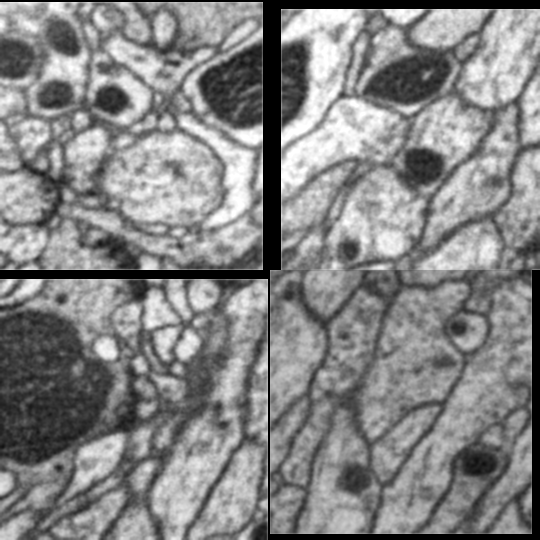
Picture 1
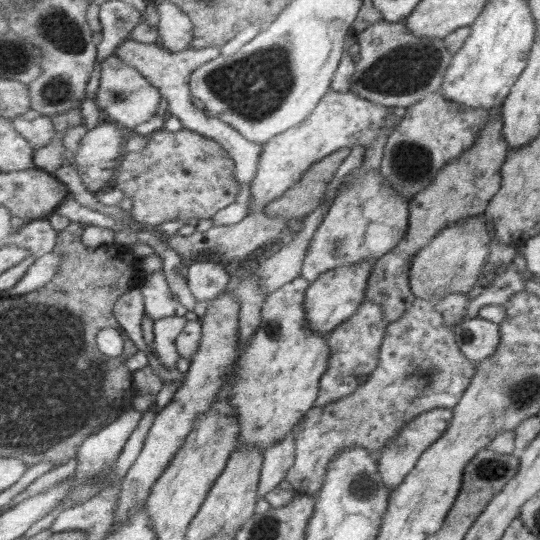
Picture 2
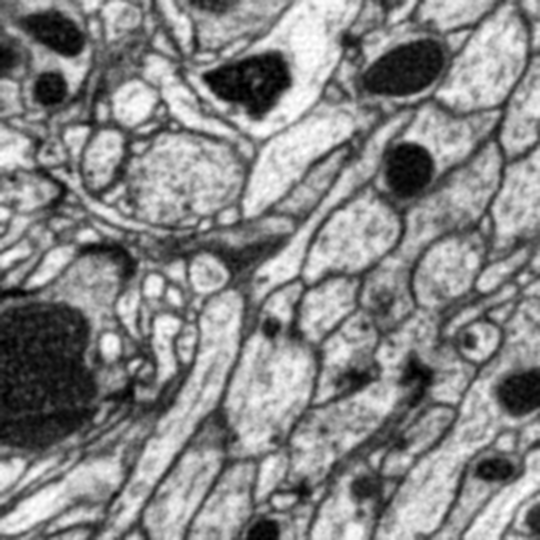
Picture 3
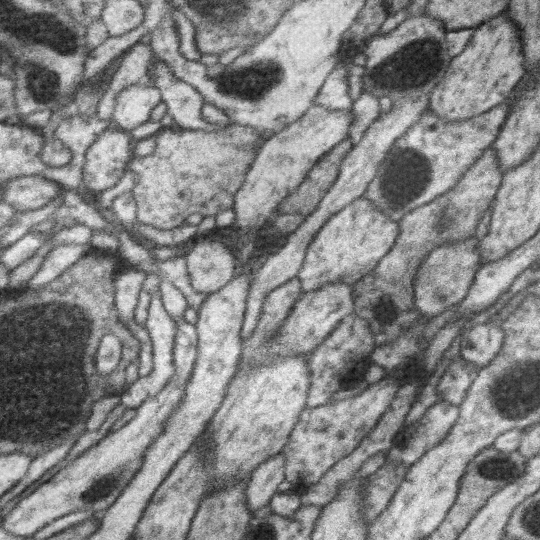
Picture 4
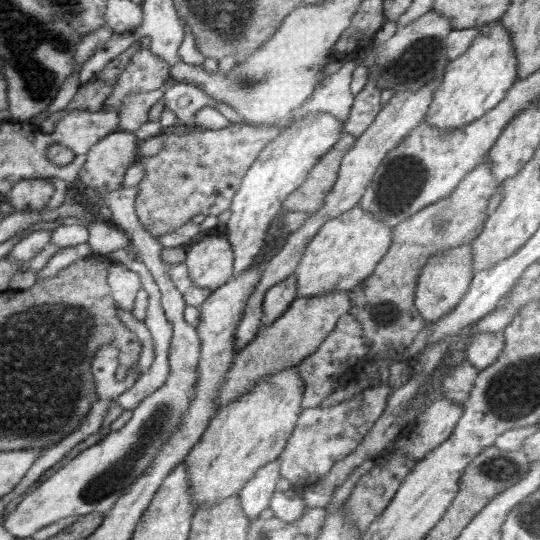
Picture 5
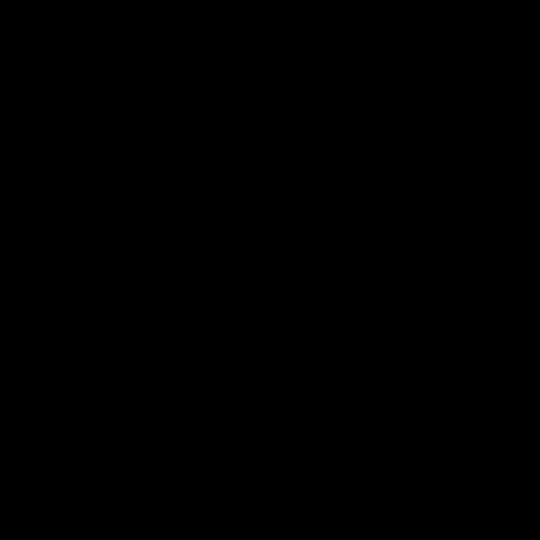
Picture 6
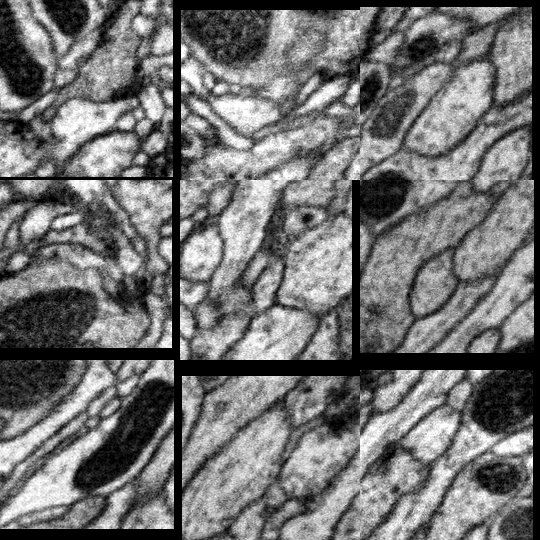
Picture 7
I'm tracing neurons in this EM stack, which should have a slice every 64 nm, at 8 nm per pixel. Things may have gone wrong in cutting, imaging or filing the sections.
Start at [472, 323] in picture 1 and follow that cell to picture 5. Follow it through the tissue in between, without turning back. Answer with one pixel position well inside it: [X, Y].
[484, 348]

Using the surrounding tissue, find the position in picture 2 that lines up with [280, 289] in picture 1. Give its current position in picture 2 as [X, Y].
[289, 296]

